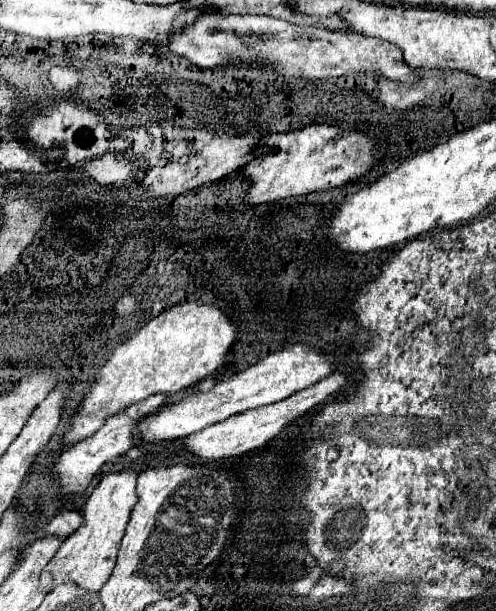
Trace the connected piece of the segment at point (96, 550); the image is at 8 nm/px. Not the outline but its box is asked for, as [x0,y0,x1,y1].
[43,469,137,591]

